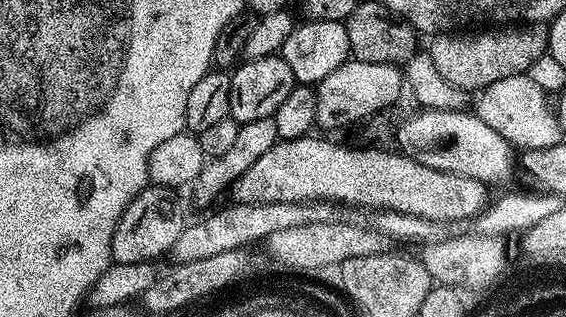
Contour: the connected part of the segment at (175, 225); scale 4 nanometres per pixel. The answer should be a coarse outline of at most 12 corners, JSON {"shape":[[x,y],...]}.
{"shape":[[150,184],[111,239],[116,263],[156,262],[187,217],[178,194]]}

